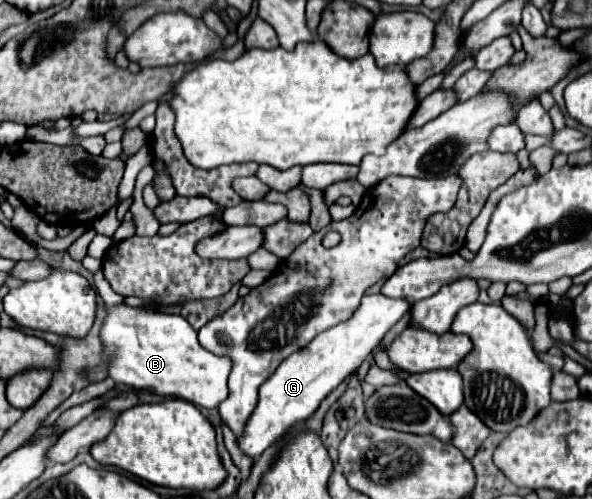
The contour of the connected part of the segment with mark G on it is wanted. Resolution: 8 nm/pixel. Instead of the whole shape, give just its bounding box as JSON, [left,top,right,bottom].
[236,294,410,460]

